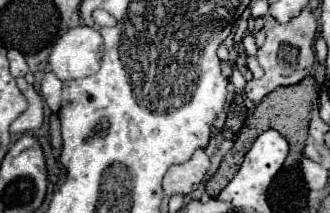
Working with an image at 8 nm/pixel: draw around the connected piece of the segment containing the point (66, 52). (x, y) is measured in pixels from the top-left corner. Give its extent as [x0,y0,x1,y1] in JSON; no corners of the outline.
[49,25,103,79]

